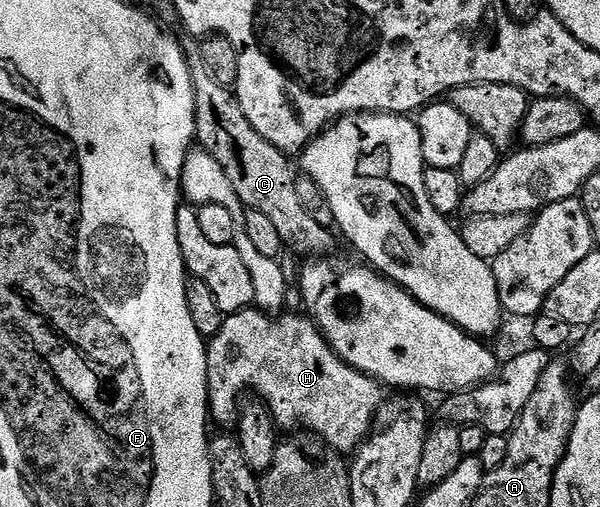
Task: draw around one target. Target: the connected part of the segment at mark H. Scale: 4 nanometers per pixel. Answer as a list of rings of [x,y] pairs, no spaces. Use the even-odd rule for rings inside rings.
[[[248,307],[240,313],[224,316],[221,331],[217,331],[217,335],[206,342],[207,403],[210,420],[214,424],[216,421],[219,425],[234,426],[239,419],[241,398],[244,396],[242,393],[246,389],[252,389],[255,392],[252,394],[266,405],[280,430],[304,425],[309,432],[323,437],[328,450],[340,455],[354,454],[355,450],[368,440],[376,424],[375,416],[383,405],[384,386],[338,357],[310,317],[283,316],[268,316],[258,307]]]

